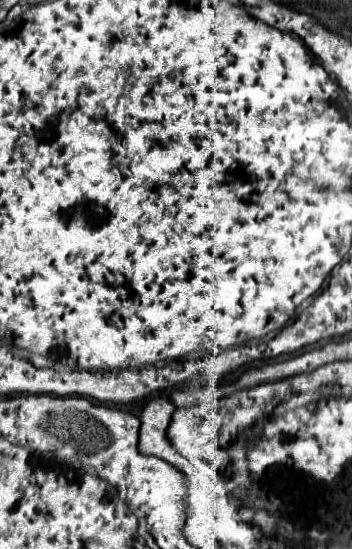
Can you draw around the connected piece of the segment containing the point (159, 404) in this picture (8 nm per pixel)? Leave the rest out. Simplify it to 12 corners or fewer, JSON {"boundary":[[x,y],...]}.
{"boundary":[[153,399],[141,413],[139,451],[175,465],[189,479],[191,463],[167,439],[175,405]]}

